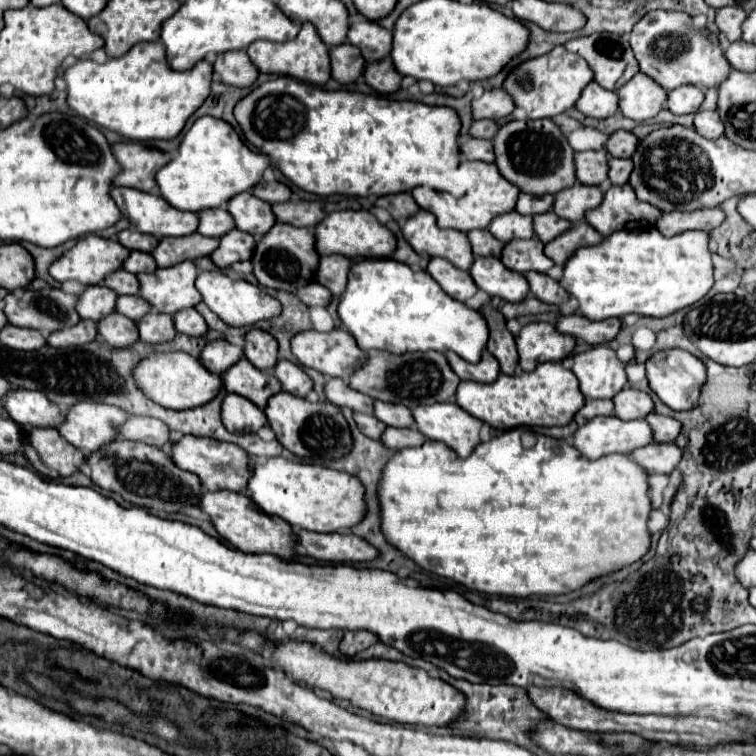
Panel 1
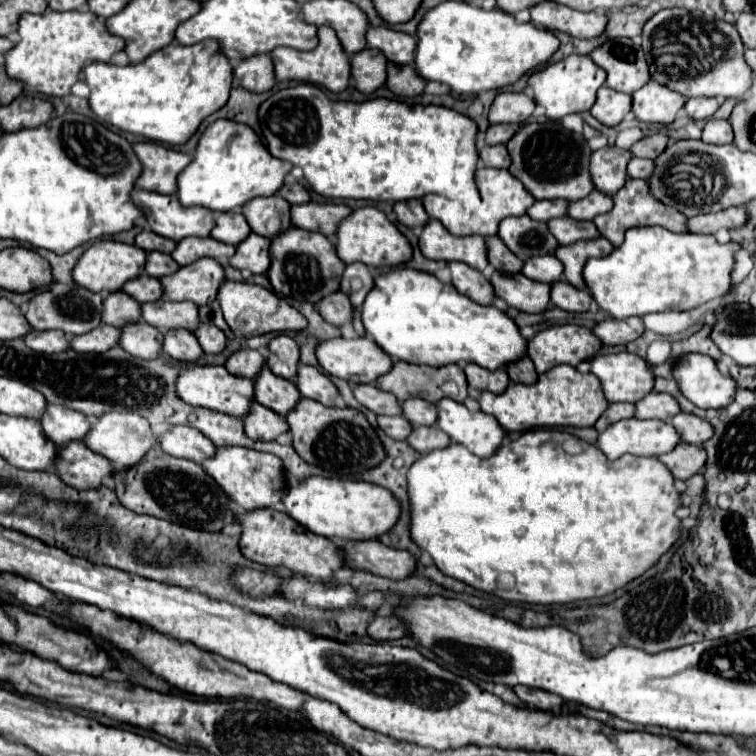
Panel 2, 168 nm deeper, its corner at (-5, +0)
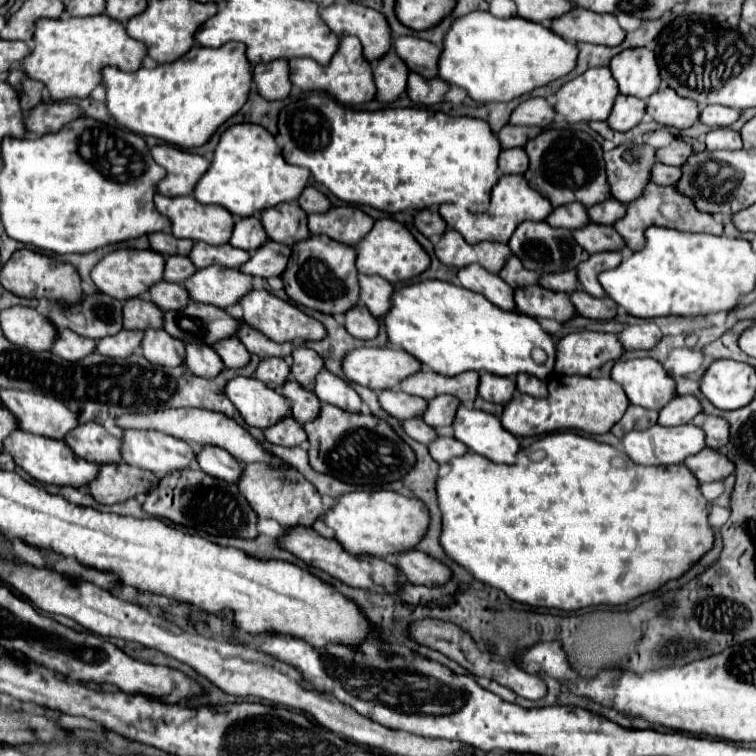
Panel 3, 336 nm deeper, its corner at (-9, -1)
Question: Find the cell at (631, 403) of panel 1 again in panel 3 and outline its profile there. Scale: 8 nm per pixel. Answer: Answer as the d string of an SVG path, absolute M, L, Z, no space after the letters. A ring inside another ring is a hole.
M674 396L660 412L658 422L662 426L678 426L686 424L700 412L700 402L694 396Z

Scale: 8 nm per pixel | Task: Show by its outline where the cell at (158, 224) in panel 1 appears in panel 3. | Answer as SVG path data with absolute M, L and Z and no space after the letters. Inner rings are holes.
M154 196L156 210L172 222L172 234L176 238L202 240L208 244L226 244L232 234L234 216L220 206L196 204L192 196L168 198Z

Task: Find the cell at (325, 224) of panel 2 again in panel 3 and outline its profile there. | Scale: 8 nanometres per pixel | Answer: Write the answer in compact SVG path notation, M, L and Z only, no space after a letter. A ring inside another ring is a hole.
M340 206L322 214L308 214L308 228L312 234L326 234L332 240L354 246L360 236L372 228L374 220L360 208Z

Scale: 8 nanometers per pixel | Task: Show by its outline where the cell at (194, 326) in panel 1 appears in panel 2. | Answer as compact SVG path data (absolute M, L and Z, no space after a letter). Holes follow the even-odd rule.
M200 323L198 331L194 333L198 343L202 345L204 353L210 353L210 355L218 355L224 351L226 347L226 335L214 327L214 325L208 325L208 323Z

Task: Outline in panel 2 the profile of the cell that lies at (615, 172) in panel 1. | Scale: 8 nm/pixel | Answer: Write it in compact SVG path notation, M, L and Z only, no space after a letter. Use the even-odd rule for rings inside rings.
M632 157L632 161L628 163L628 177L634 179L650 179L652 177L652 159L640 159L640 157Z

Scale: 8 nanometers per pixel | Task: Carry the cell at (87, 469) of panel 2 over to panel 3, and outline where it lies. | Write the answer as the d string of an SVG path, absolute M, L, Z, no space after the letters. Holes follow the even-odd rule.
M124 462L98 464L98 474L88 482L88 492L100 504L116 504L148 492L150 484L156 480L152 472Z

